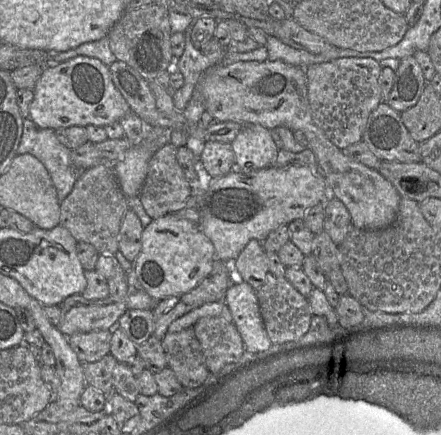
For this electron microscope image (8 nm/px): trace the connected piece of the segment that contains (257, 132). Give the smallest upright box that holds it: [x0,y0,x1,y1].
[230,124,276,172]

